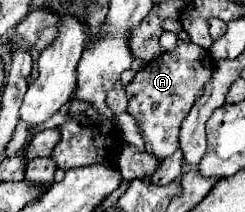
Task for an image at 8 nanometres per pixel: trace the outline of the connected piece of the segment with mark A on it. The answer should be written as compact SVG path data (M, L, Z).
M182 40L178 42L176 50L158 56L158 60L152 60L144 70L136 72L134 80L126 86L128 114L136 120L138 128L140 128L140 134L142 134L144 144L146 144L146 152L156 154L154 158L158 158L158 160L164 160L178 148L180 124L188 116L188 112L194 106L194 102L198 100L198 96L202 96L202 88L210 80L210 76L212 76L210 54L204 48L198 48L194 42L182 42Z

